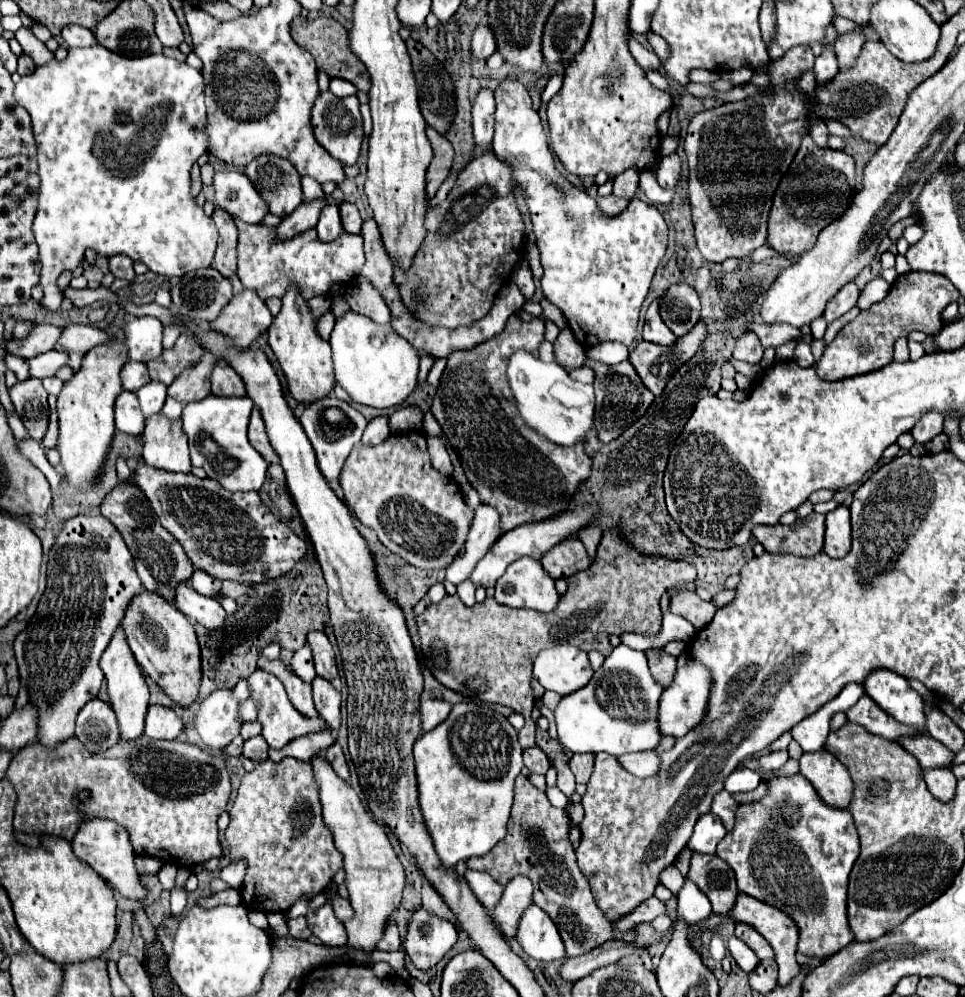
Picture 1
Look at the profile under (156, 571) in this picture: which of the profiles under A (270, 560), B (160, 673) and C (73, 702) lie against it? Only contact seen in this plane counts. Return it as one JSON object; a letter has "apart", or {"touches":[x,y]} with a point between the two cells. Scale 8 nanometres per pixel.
{"A":{"touches":[162,524]},"B":{"touches":[159,595]},"C":{"touches":[127,548]}}

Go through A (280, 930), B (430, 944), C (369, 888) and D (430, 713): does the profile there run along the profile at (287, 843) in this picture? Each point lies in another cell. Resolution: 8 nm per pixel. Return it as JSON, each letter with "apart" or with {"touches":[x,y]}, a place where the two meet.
{"A":{"touches":[276,910]},"B":"apart","C":{"touches":[322,815]},"D":"apart"}

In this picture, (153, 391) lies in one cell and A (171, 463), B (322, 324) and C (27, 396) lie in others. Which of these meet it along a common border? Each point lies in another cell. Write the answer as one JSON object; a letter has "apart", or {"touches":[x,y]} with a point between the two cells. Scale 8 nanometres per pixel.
{"A":{"touches":[153,414]},"B":"apart","C":"apart"}

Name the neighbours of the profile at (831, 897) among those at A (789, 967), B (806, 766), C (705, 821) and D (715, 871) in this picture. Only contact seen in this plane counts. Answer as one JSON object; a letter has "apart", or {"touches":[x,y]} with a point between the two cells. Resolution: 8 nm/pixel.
{"A":{"touches":[781,910]},"B":{"touches":[819,794]},"C":{"touches":[719,842]},"D":{"touches":[732,871]}}

